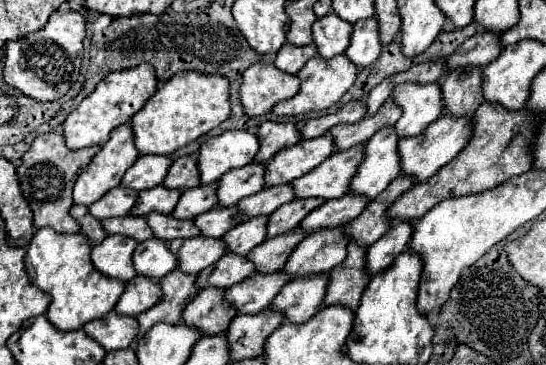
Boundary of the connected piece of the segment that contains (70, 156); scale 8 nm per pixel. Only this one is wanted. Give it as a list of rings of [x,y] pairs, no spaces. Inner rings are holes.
[[[42,133],[34,139],[30,151],[22,157],[22,163],[18,165],[18,181],[22,187],[22,193],[26,201],[30,203],[34,211],[34,225],[40,227],[52,227],[58,233],[78,233],[78,221],[70,215],[72,201],[72,187],[80,171],[86,169],[86,165],[92,161],[92,157],[98,153],[100,147],[84,147],[84,149],[68,149],[64,143],[62,133]]]

